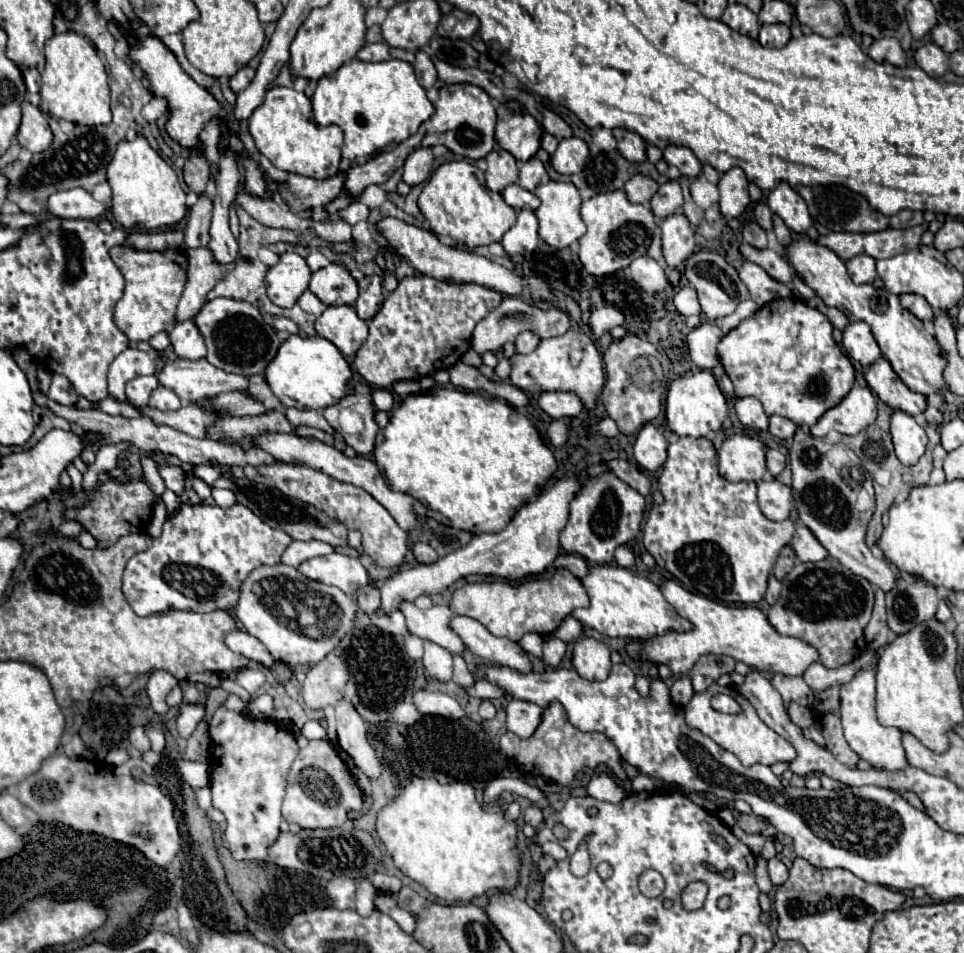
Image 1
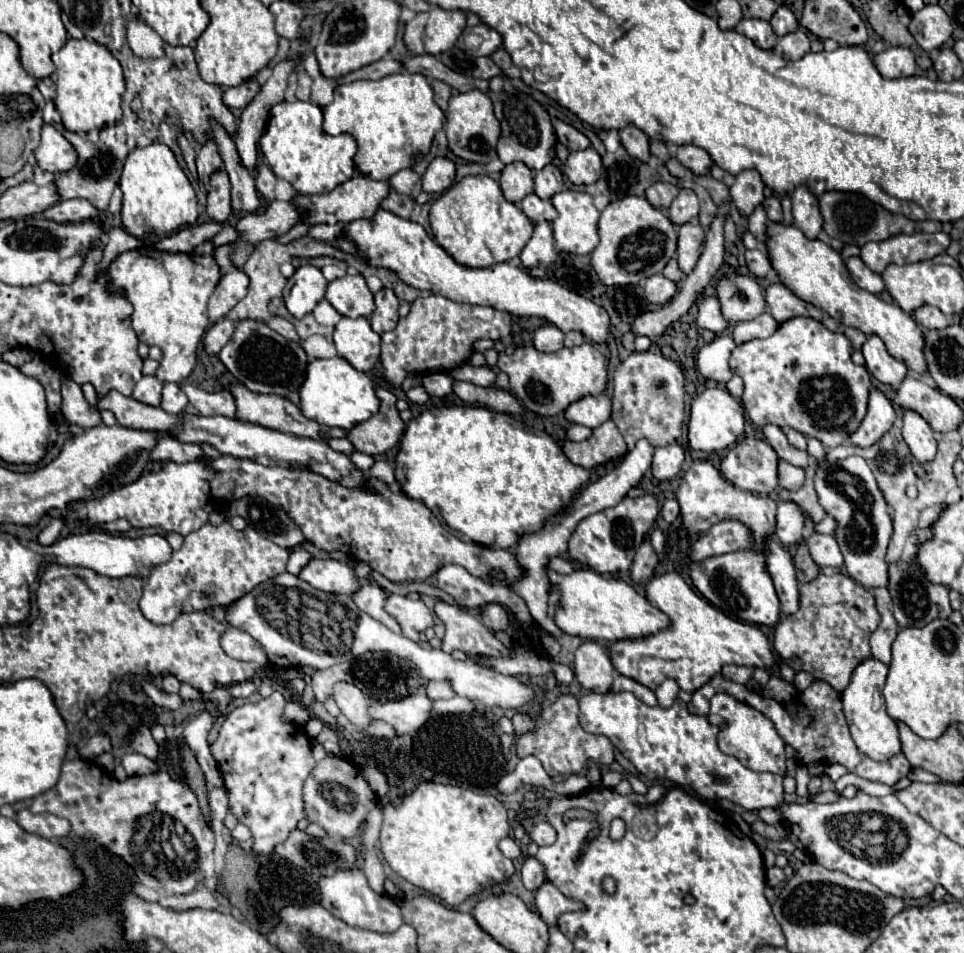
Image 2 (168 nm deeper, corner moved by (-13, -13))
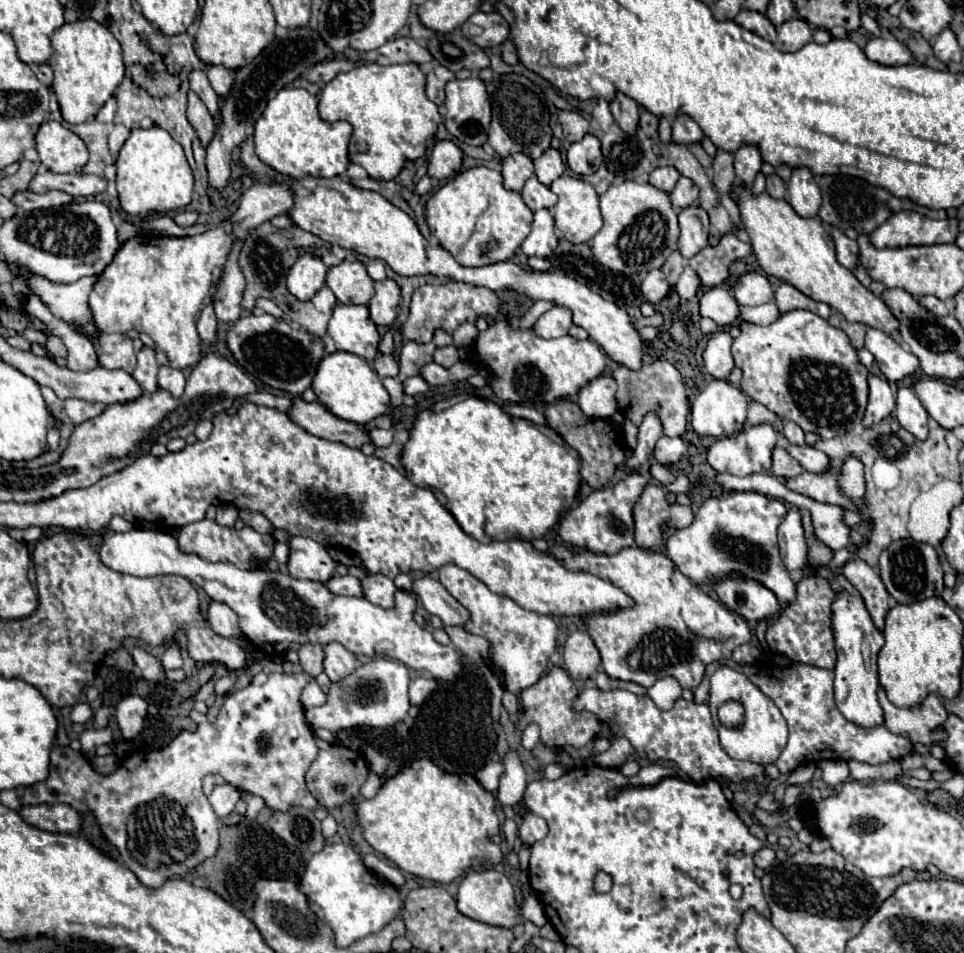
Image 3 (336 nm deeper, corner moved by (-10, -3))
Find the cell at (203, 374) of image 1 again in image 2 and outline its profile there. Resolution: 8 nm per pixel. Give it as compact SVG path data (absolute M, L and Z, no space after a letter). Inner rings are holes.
M235 382L225 386L225 390L231 392L235 400L239 420L247 420L247 422L289 432L295 436L321 440L321 426L317 422L307 420L301 414L299 406L291 404L287 398L275 396L275 394L257 394Z

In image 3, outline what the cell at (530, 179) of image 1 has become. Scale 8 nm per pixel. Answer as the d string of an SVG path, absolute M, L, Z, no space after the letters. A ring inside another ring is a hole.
M548 148L536 162L536 178L542 182L542 184L552 184L556 178L562 176L564 172L564 162L562 162L562 156L558 150L554 148Z

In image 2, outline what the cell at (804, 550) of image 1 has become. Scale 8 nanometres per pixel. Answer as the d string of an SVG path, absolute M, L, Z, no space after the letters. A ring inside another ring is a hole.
M811 534L807 538L807 548L811 552L811 558L827 570L833 568L841 568L843 566L843 556L839 552L839 546L835 542L835 538L827 536L827 534Z

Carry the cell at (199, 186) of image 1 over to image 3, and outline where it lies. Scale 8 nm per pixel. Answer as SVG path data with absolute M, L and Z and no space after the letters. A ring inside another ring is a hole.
M192 90L188 92L188 122L198 132L198 138L202 142L202 146L208 146L214 132L216 132L216 124L214 124L212 114L208 112L206 104Z

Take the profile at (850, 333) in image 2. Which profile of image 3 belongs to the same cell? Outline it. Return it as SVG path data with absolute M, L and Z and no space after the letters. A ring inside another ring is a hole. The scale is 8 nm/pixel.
M840 320L838 328L840 328L840 330L844 330L844 332L848 334L850 344L852 344L856 350L860 350L860 348L864 346L864 336L866 336L866 326L864 326L864 324L860 324L860 322L852 324L852 322Z

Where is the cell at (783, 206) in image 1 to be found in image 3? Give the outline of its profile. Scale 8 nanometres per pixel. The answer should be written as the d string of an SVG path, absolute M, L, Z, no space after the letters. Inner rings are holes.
M800 166L792 170L792 178L788 180L788 202L804 218L818 214L820 188L808 168Z

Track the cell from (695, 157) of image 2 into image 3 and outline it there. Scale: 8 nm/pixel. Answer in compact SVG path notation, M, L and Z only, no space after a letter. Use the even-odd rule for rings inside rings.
M680 114L672 120L672 140L678 142L678 144L700 142L702 140L702 130L688 114Z

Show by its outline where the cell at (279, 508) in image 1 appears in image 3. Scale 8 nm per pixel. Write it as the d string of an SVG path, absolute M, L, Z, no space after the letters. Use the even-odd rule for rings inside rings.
M240 510L240 518L244 520L244 524L246 526L250 526L252 530L256 530L256 532L260 532L260 534L270 534L272 532L272 524L268 524L268 520L264 518L264 516L260 516L260 514L252 514L252 512L248 512L248 510Z

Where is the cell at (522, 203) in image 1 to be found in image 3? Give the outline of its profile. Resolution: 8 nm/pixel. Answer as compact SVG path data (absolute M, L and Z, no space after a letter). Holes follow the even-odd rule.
M532 176L530 180L528 180L528 184L524 184L524 188L522 188L522 198L524 198L524 202L526 202L526 206L530 208L530 210L540 210L540 208L554 208L554 204L556 204L556 200L558 200L558 196L548 188L548 186L544 186L536 176Z

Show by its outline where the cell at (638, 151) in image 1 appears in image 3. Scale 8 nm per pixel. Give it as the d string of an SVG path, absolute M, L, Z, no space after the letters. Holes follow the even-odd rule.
M616 92L616 96L610 100L610 112L616 124L624 128L624 132L636 132L640 116L638 116L638 104L630 96Z

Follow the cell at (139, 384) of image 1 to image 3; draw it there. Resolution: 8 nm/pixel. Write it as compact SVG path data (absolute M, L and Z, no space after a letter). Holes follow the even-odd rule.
M144 346L138 352L138 366L132 372L132 376L136 378L136 382L142 386L144 392L154 392L158 388L156 384L156 376L158 376L158 362L156 362L156 352L154 348Z

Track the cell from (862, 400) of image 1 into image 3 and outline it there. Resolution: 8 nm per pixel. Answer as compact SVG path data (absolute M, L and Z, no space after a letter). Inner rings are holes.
M868 376L868 384L870 384L870 400L868 400L868 408L866 408L866 416L864 416L864 426L872 426L878 424L880 420L884 420L884 416L888 416L894 406L896 406L896 396L890 390L886 378Z

